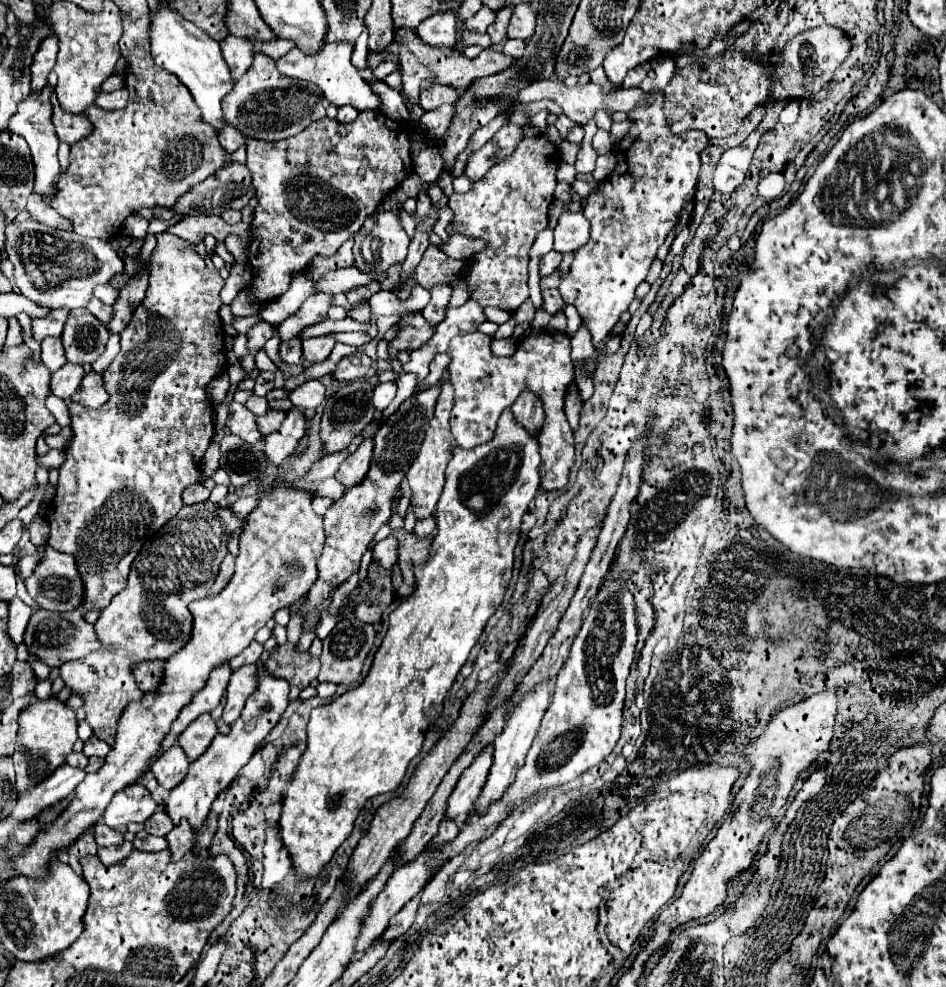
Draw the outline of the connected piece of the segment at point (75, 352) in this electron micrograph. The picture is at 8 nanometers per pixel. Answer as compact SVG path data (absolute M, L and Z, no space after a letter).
M73 309L65 321L61 339L67 361L85 365L93 363L105 351L109 331L87 309Z

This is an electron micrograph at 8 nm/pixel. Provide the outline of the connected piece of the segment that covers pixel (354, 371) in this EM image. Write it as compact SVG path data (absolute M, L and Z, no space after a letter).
M351 353L347 357L343 357L339 363L337 363L337 369L335 369L335 379L343 381L343 383L349 383L349 381L355 381L355 379L363 379L369 375L373 367L373 361L369 355L365 353Z

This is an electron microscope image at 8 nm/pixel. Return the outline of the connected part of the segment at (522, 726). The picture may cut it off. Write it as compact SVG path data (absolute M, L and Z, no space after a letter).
M545 681L541 685L537 685L537 689L533 689L531 693L525 695L523 703L519 707L515 707L515 711L511 713L511 717L507 719L501 735L495 737L493 741L493 765L489 769L489 775L487 775L487 783L481 791L481 795L477 797L475 801L475 807L473 807L473 815L485 815L489 805L499 801L503 797L503 793L507 791L507 787L513 783L517 771L523 767L525 763L525 755L533 743L533 737L537 735L537 729L539 729L539 723L543 719L543 713L545 713L545 707L549 705L549 697L551 697L551 687L553 687L553 681Z

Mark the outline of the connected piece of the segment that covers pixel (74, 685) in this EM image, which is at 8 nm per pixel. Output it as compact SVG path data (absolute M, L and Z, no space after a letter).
M205 501L183 507L177 517L165 523L165 527L141 547L133 561L127 587L101 609L95 623L101 649L83 659L69 661L59 669L65 687L83 699L85 721L91 725L95 737L113 745L121 709L125 709L129 701L141 699L143 691L133 679L131 665L165 659L187 643L193 623L187 605L209 593L221 557L227 555L227 541L231 533L241 527L243 519L237 519L229 507L223 509Z

